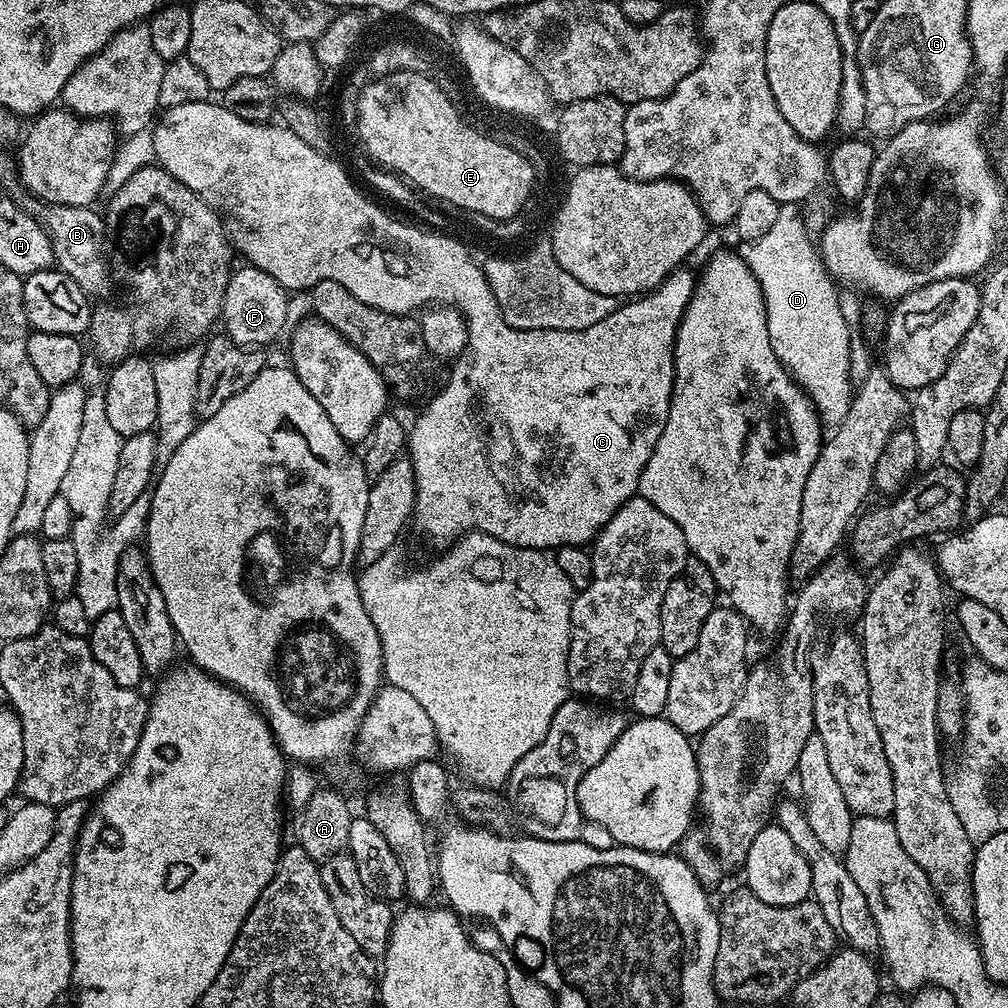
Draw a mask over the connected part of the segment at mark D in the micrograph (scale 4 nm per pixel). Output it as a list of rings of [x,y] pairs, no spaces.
[[[797,203],[781,204],[777,221],[770,231],[758,240],[743,243],[739,254],[758,278],[763,290],[764,304],[767,306],[767,329],[770,331],[771,345],[776,357],[791,373],[793,380],[809,395],[820,418],[825,422],[840,423],[848,413],[852,397],[850,368],[849,328],[842,314],[840,292],[829,275],[815,243],[810,240],[810,230],[804,214]]]

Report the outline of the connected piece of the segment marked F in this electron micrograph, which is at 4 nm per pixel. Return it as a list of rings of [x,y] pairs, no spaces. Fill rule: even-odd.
[[[251,266],[237,267],[228,278],[222,309],[223,331],[228,339],[245,348],[256,348],[276,340],[288,324],[289,293],[270,274]]]

